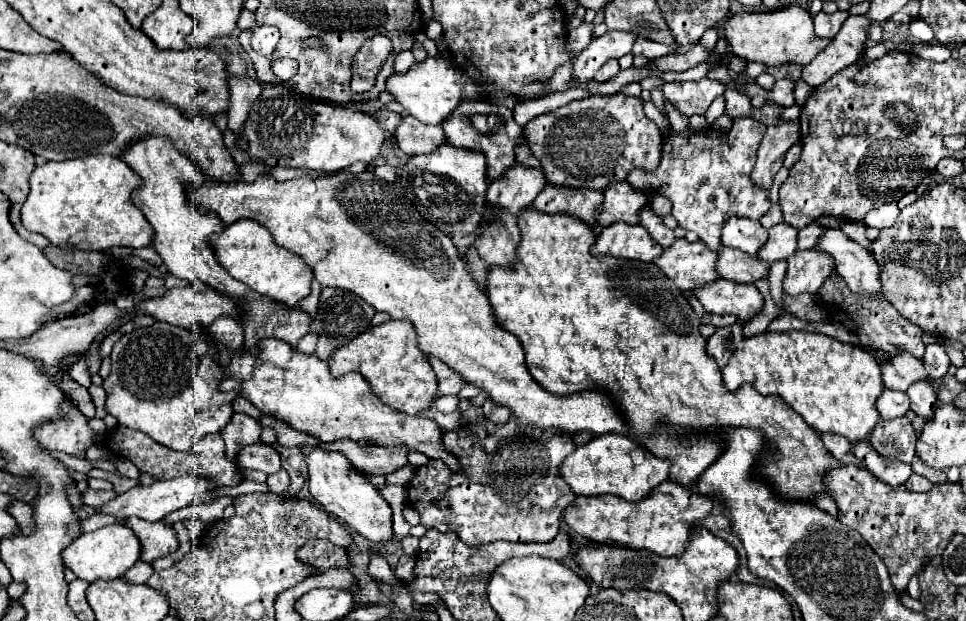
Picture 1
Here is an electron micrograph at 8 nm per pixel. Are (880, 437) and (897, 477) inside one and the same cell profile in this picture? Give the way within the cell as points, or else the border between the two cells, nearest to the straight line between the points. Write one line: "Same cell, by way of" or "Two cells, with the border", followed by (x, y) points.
Two cells, with the border (868, 439), (871, 443), (871, 446), (877, 452), (879, 452), (881, 456), (886, 456), (888, 459), (901, 460), (901, 462), (911, 465)

